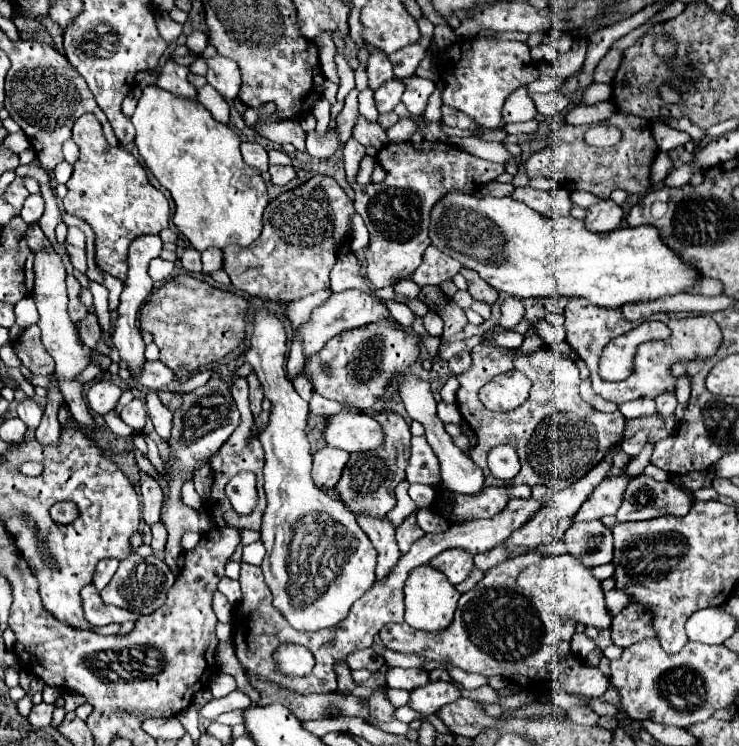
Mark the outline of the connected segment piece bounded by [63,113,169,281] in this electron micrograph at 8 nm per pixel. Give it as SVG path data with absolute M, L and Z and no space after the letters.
M85 113L83 117L79 117L73 125L73 141L79 145L81 155L75 163L73 175L67 181L67 189L69 193L63 199L63 207L65 213L75 215L79 219L83 219L95 233L95 261L97 267L121 281L125 281L127 277L127 253L129 253L129 245L141 237L141 235L157 235L161 229L167 227L169 223L169 201L165 199L165 195L155 189L149 179L145 169L141 167L141 163L123 147L111 147L103 135L101 123L93 113Z

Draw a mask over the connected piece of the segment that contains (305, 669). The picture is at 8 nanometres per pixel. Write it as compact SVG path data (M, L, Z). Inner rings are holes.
M281 643L273 653L275 667L285 677L305 677L315 667L313 653L303 645Z

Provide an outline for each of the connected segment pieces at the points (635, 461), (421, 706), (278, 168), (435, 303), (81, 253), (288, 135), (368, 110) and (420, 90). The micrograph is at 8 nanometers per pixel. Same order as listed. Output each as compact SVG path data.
M647 443L647 445L643 447L643 451L641 451L637 457L633 457L633 459L627 463L625 473L627 473L629 477L637 477L637 475L641 475L641 473L643 473L643 469L649 465L651 451L653 451L653 445L651 445L651 443Z
M433 681L423 687L417 687L409 693L409 707L423 713L431 715L435 709L439 709L445 703L455 701L459 695L459 689L453 683L443 683L443 681Z
M271 165L269 173L271 173L271 181L275 185L285 185L285 183L289 183L295 177L295 169L291 165L287 165L287 167L283 167L283 165Z
M423 287L419 293L419 299L429 305L431 311L435 311L443 321L445 321L445 331L439 337L439 341L445 341L449 337L453 337L455 333L463 331L467 325L467 317L465 311L451 299L447 297L439 287Z
M65 245L65 247L67 247L67 253L69 253L69 257L71 257L71 263L73 263L73 267L75 267L77 271L85 273L85 249L69 247L69 245Z
M281 121L277 125L251 125L255 133L267 137L273 143L293 143L297 151L305 153L305 131L301 129L299 121Z
M365 89L365 91L359 93L359 113L361 113L367 121L371 121L371 123L377 121L379 113L377 113L377 109L375 109L375 101L373 101L373 91L371 91L371 89Z
M408 77L405 79L405 91L401 101L407 105L409 113L413 115L421 115L427 107L427 99L429 95L435 91L435 83L429 79L421 79L421 77Z

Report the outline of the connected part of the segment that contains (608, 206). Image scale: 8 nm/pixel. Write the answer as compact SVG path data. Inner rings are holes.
M603 199L603 201L599 201L587 209L583 223L589 231L605 233L605 231L617 229L623 215L625 215L623 209L613 199Z

